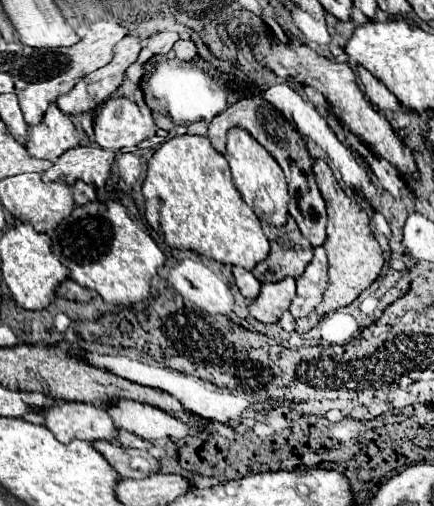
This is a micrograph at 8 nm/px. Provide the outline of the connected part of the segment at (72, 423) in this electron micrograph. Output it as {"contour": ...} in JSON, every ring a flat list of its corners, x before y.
{"contour":[[67,402,67,404,45,408,41,410,41,414,45,416,45,426,63,444,69,444,73,438,87,442,111,440,117,434,117,428,109,412,97,406]]}

